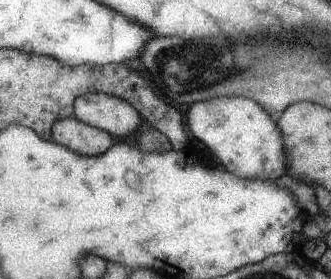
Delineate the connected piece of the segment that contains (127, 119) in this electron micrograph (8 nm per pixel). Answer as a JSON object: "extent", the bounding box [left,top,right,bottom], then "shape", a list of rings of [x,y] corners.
{"extent":[74,92,141,140],"shape":[[[86,92],[74,99],[74,118],[104,130],[117,140],[136,132],[141,117],[125,100],[101,92]]]}

